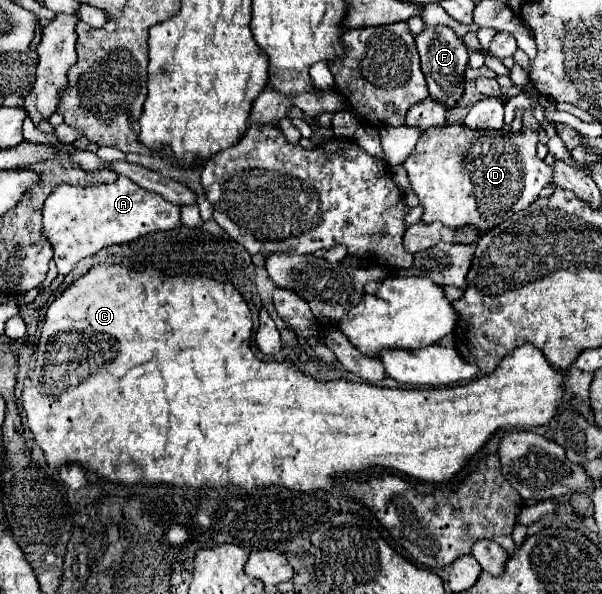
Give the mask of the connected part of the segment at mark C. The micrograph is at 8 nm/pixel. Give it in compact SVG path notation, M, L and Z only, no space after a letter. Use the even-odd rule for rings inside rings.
M94 266L86 276L74 282L68 290L64 290L48 308L46 322L42 328L40 344L34 354L34 368L30 374L30 386L22 392L22 406L28 416L28 428L34 432L34 440L44 450L48 464L58 470L62 464L78 460L86 470L96 472L98 476L124 482L124 484L178 484L178 486L240 486L246 490L258 490L264 486L284 486L288 490L310 492L310 490L332 490L334 480L344 474L366 474L372 468L384 468L392 472L402 472L428 482L446 482L456 476L456 472L470 460L474 452L478 452L486 440L500 428L532 428L548 424L554 416L556 408L564 402L564 372L554 370L542 352L524 344L508 354L500 366L486 376L480 376L468 384L448 386L448 388L426 388L426 390L402 390L402 388L378 388L364 382L316 382L310 376L300 374L288 362L262 362L254 356L250 348L250 332L252 332L252 314L248 304L234 290L232 284L214 282L210 278L166 278L156 268L132 270L122 266Z

